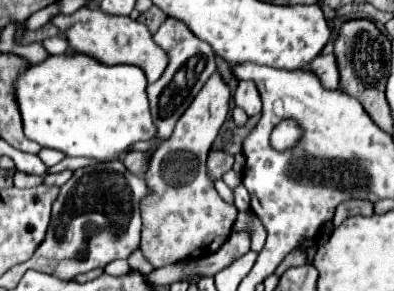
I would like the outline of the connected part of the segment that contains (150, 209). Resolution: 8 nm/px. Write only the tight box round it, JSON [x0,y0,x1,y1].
[141,71,237,269]

